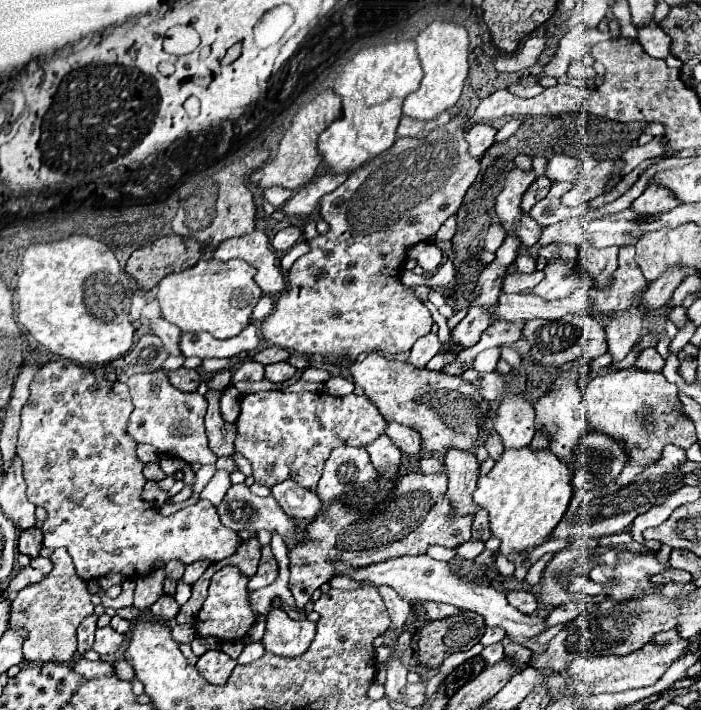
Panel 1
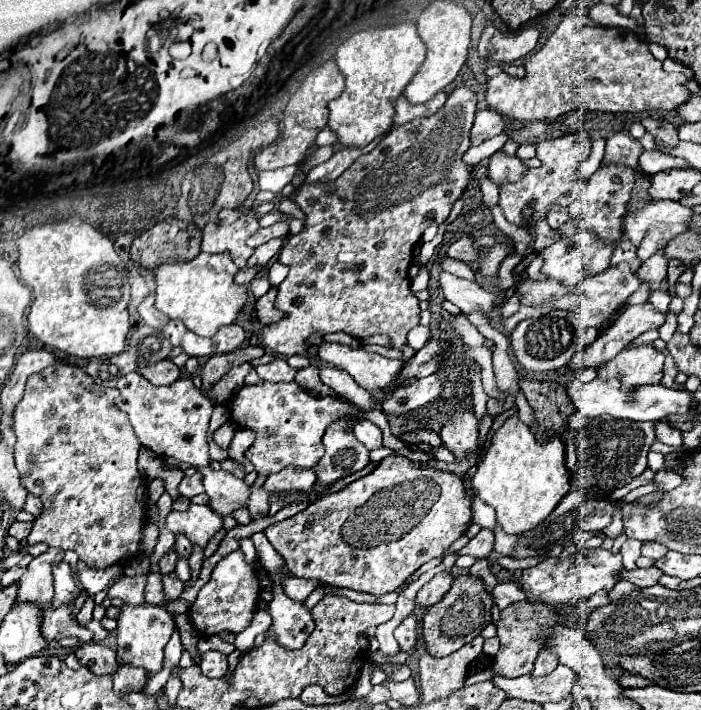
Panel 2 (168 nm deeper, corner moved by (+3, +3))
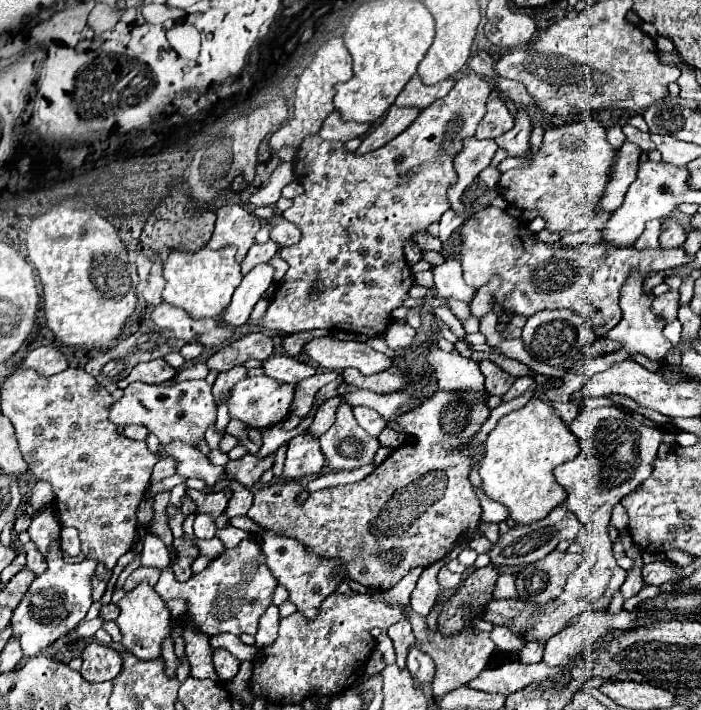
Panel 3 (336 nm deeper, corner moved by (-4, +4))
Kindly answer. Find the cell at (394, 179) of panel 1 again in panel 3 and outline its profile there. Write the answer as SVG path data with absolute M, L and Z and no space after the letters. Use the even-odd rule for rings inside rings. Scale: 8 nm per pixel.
M467 74L461 80L455 82L455 86L451 88L451 92L443 98L437 100L435 104L427 106L419 118L397 138L393 138L389 144L385 144L383 148L369 152L369 154L355 154L355 152L347 152L343 142L335 142L335 140L323 140L321 136L307 136L303 140L303 144L297 150L297 156L293 160L293 168L295 168L295 176L297 180L303 184L305 192L301 196L297 196L293 200L293 206L289 210L285 210L285 218L289 222L293 222L299 230L301 230L301 240L295 246L285 246L279 250L281 258L289 264L289 270L285 272L285 276L279 280L279 284L275 284L275 294L269 302L269 308L265 312L265 316L261 318L261 326L265 330L271 332L285 332L285 334L295 334L295 332L305 332L305 330L315 330L315 328L325 328L325 330L341 330L341 332L351 332L351 334L363 334L363 336L379 336L385 332L385 328L391 324L391 312L395 308L399 308L403 304L403 300L409 296L409 288L413 286L413 272L411 272L411 264L405 260L403 254L403 244L413 240L413 236L421 230L425 230L429 224L437 222L441 218L441 214L449 208L449 200L447 200L447 188L457 180L457 172L453 168L453 158L459 152L461 144L465 138L471 138L475 134L477 124L481 122L481 118L485 116L485 102L491 94L491 86L487 82L487 78L479 76L479 74Z

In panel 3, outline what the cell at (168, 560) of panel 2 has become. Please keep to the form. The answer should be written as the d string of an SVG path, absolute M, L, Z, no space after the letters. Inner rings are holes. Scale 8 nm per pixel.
M161 492L153 498L153 520L149 526L149 532L165 542L169 550L173 550L173 534L169 530L169 516L167 516L167 506L169 506L169 492Z

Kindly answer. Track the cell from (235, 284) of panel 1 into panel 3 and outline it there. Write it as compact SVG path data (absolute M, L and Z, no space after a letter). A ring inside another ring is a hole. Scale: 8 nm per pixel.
M201 248L199 252L169 252L163 264L163 276L167 286L163 300L171 306L183 308L193 318L217 318L229 306L235 288L241 284L241 270L235 262L235 248Z

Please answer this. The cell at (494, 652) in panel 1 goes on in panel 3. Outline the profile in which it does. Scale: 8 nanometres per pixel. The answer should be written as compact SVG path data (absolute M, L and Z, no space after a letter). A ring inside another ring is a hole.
M493 626L491 630L491 640L495 642L495 646L503 652L517 652L525 646L523 636L511 632L507 626Z

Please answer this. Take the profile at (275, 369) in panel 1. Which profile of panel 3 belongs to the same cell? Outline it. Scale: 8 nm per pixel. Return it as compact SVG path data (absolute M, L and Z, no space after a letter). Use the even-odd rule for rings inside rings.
M271 356L263 362L263 370L269 378L279 380L279 382L289 382L289 380L301 382L315 374L315 370L309 364L299 362L293 356Z

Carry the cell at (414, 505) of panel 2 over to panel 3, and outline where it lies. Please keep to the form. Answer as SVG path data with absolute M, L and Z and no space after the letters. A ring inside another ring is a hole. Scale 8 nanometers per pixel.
M437 390L433 396L425 398L417 408L401 414L395 418L395 422L401 426L401 430L413 438L413 442L403 444L403 448L395 448L387 460L373 470L367 478L355 484L337 486L337 488L325 488L319 492L313 492L303 506L295 504L295 484L293 482L273 482L261 490L255 492L253 506L249 508L247 516L261 524L263 528L269 528L273 532L281 532L285 536L293 536L301 540L305 546L309 546L313 552L319 552L325 558L341 558L347 566L347 576L367 588L373 590L389 590L393 588L411 568L415 566L429 566L443 556L447 556L453 548L459 544L467 544L471 536L479 530L479 518L481 518L481 506L479 498L469 482L469 472L475 462L481 462L485 450L483 446L473 444L471 440L481 430L483 422L489 418L491 408L487 406L489 394L483 392L447 392ZM437 422L437 444L429 444L429 432L433 430L433 424ZM391 548L401 550L403 560L397 566L385 564L379 554L387 552Z

